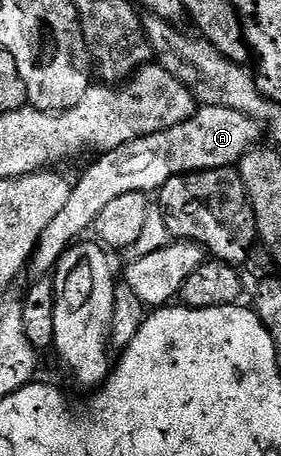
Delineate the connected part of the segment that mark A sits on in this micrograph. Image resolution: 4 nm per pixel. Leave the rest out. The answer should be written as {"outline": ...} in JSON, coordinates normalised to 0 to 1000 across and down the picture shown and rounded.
{"outline":[[[712,235],[694,252],[680,252],[680,257],[673,257],[662,265],[648,265],[644,270],[637,270],[633,274],[619,274],[605,283],[591,283],[587,287],[566,287],[562,292],[548,292],[544,296],[523,296],[520,300],[505,300],[502,305],[480,305],[477,309],[463,309],[448,318],[434,318],[420,327],[367,333],[367,338],[359,338],[352,344],[331,346],[342,351],[335,351],[331,357],[302,371],[299,386],[292,386],[285,395],[267,395],[267,399],[256,401],[249,441],[235,441],[235,452],[206,465],[206,476],[192,476],[192,485],[178,485],[178,493],[164,493],[164,511],[149,511],[149,520],[142,522],[142,526],[135,529],[135,537],[128,539],[128,553],[114,557],[107,594],[117,594],[117,605],[181,605],[189,596],[196,596],[206,572],[217,568],[217,564],[224,564],[231,550],[238,550],[260,533],[274,531],[274,526],[281,526],[288,518],[295,518],[285,513],[292,513],[295,507],[310,502],[310,498],[317,504],[317,500],[324,500],[331,491],[338,491],[349,467],[363,467],[363,458],[377,458],[377,450],[391,450],[391,441],[409,441],[416,432],[434,432],[434,423],[491,423],[495,419],[509,419],[516,423],[555,423],[566,421],[566,414],[577,406],[591,406],[591,397],[605,397],[605,388],[673,384],[683,375],[730,375],[733,371],[776,371],[779,366],[840,366],[854,349],[865,346],[865,342],[879,338],[883,331],[907,325],[915,316],[929,311],[922,309],[925,287],[932,296],[929,272],[907,270],[890,257],[875,252],[875,248],[847,248],[833,239]]]}

